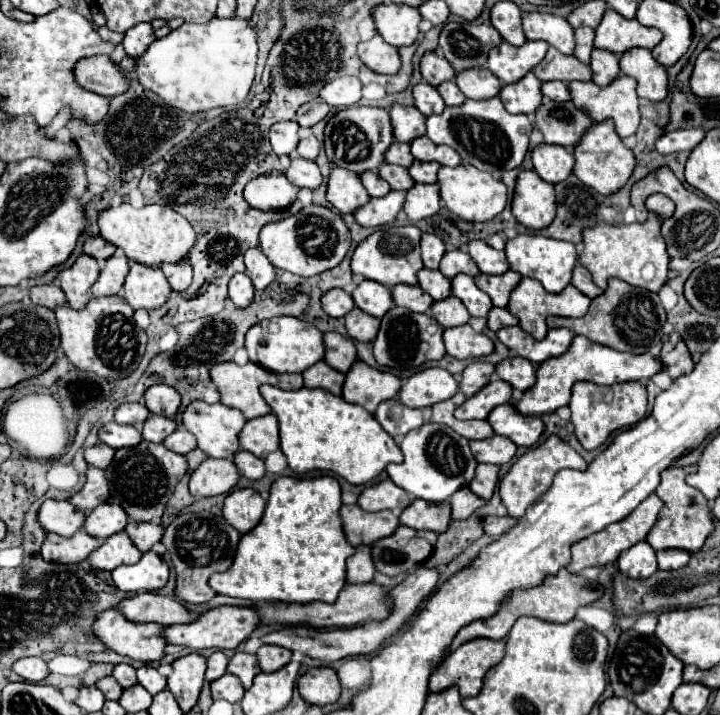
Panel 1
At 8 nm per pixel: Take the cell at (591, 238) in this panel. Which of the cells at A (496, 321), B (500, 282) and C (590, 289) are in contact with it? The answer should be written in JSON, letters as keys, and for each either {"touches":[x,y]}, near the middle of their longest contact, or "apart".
{"A":"apart","B":"apart","C":{"touches":[591,276]}}

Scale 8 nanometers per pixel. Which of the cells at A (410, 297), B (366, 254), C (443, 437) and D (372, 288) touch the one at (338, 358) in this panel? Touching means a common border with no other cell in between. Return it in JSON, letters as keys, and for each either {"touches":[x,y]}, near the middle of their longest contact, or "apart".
{"A":"apart","B":"apart","C":"apart","D":"apart"}

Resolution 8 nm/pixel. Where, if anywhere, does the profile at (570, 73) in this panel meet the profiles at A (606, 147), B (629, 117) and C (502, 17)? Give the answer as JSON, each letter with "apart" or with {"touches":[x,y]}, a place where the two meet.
{"A":"apart","B":{"touches":[580,80]},"C":"apart"}

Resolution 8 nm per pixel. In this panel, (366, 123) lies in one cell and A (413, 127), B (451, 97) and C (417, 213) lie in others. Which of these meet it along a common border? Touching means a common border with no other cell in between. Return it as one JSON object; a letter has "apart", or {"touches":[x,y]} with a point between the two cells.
{"A":{"touches":[391,124]},"B":"apart","C":"apart"}

